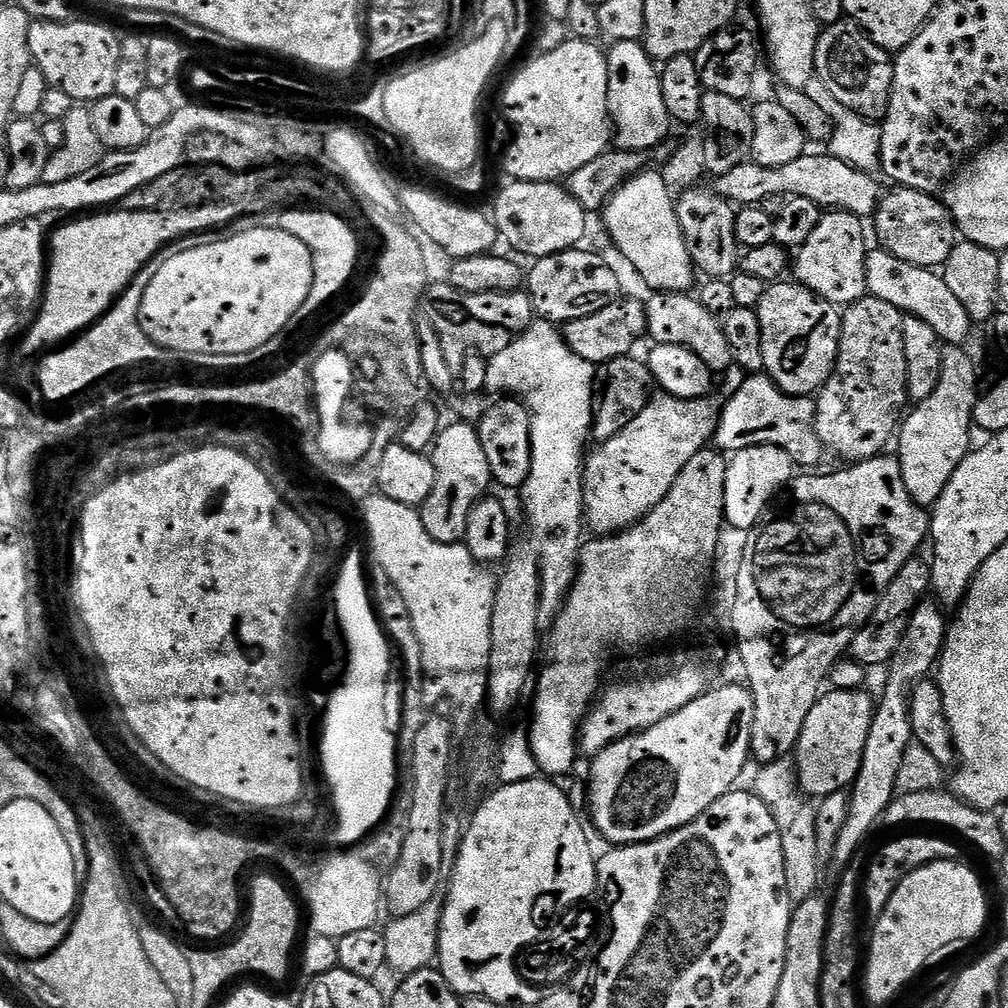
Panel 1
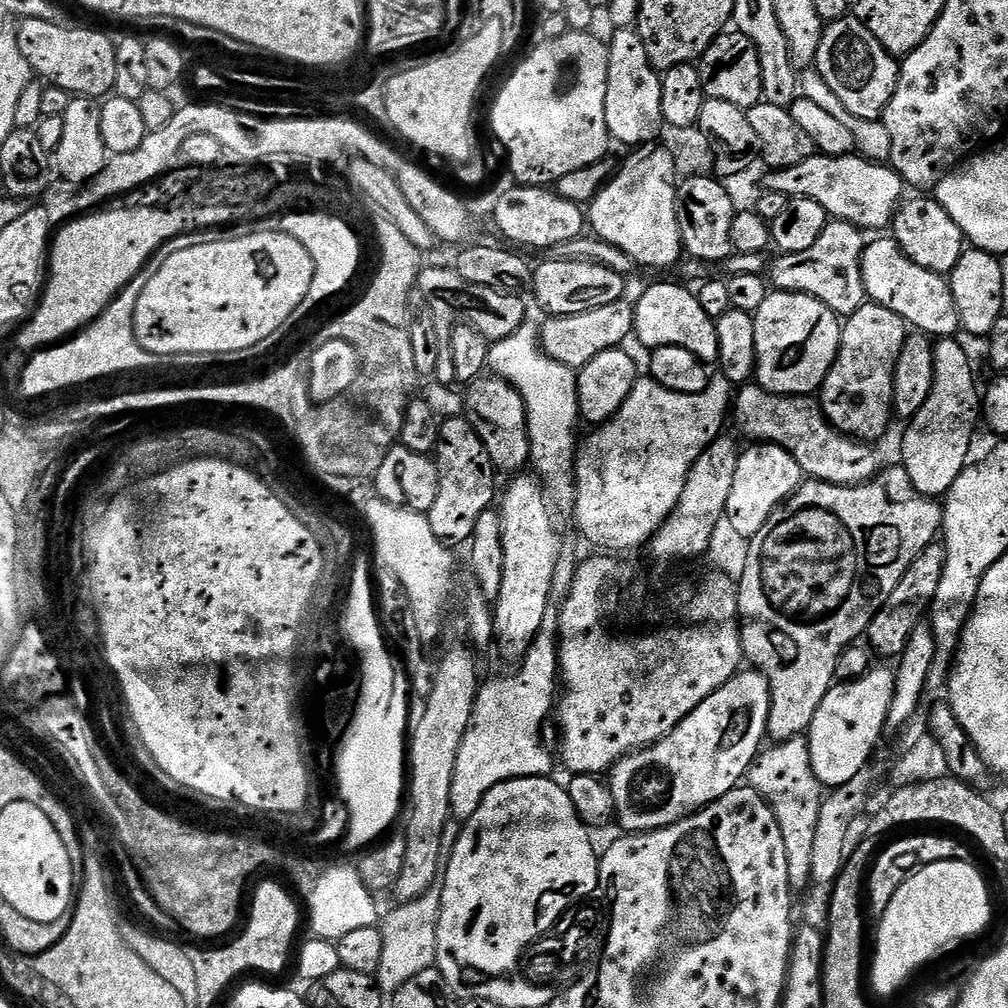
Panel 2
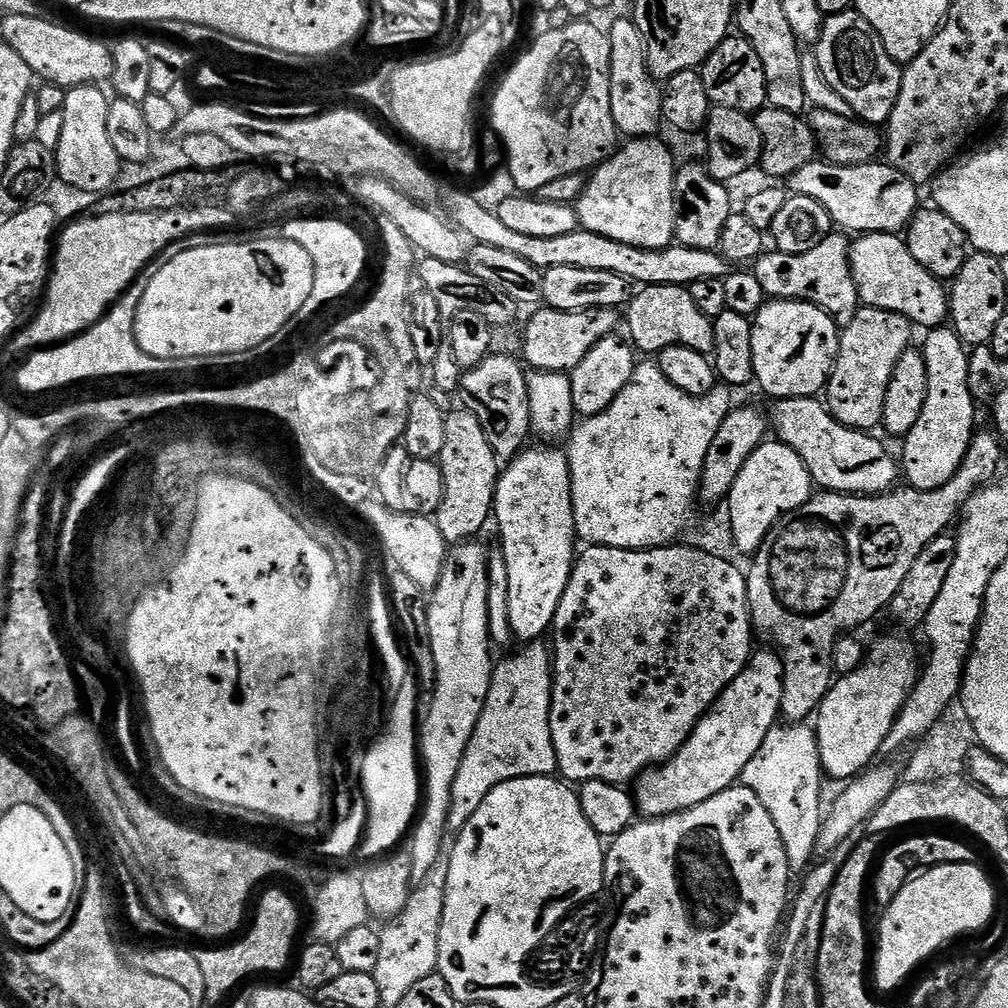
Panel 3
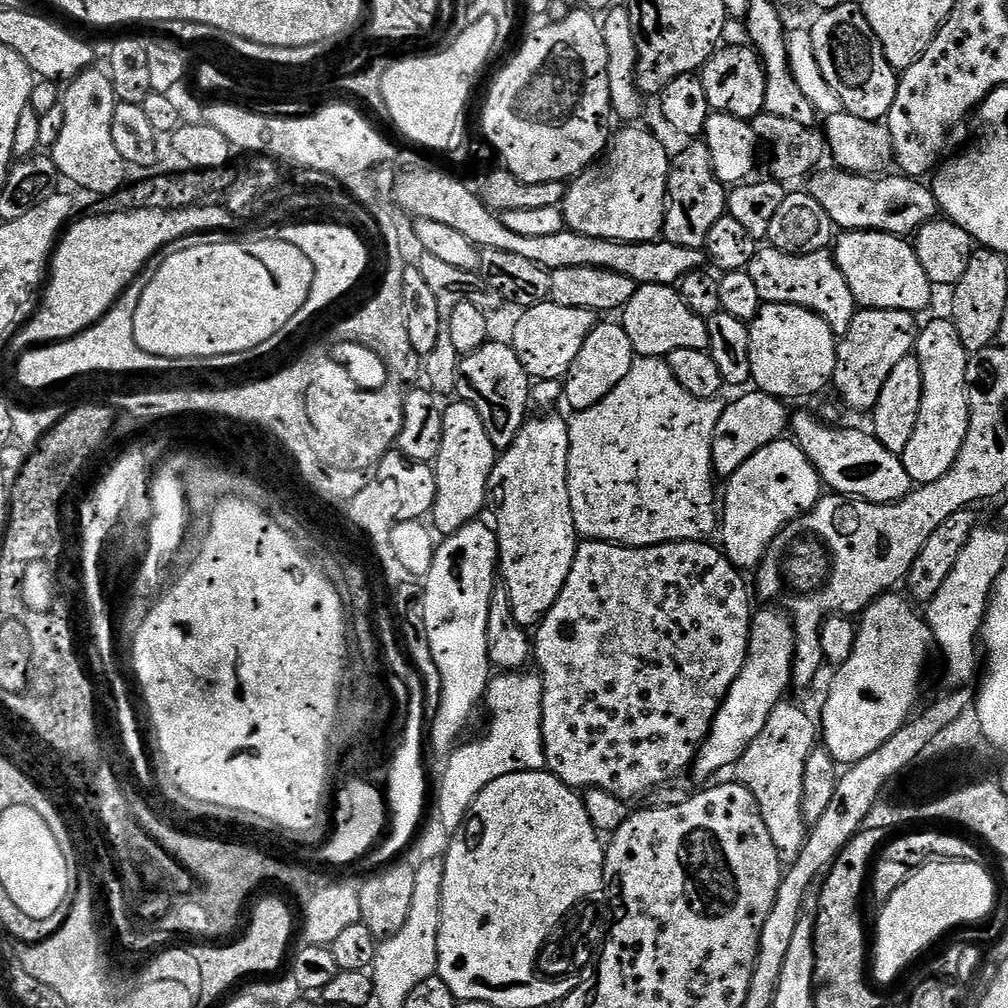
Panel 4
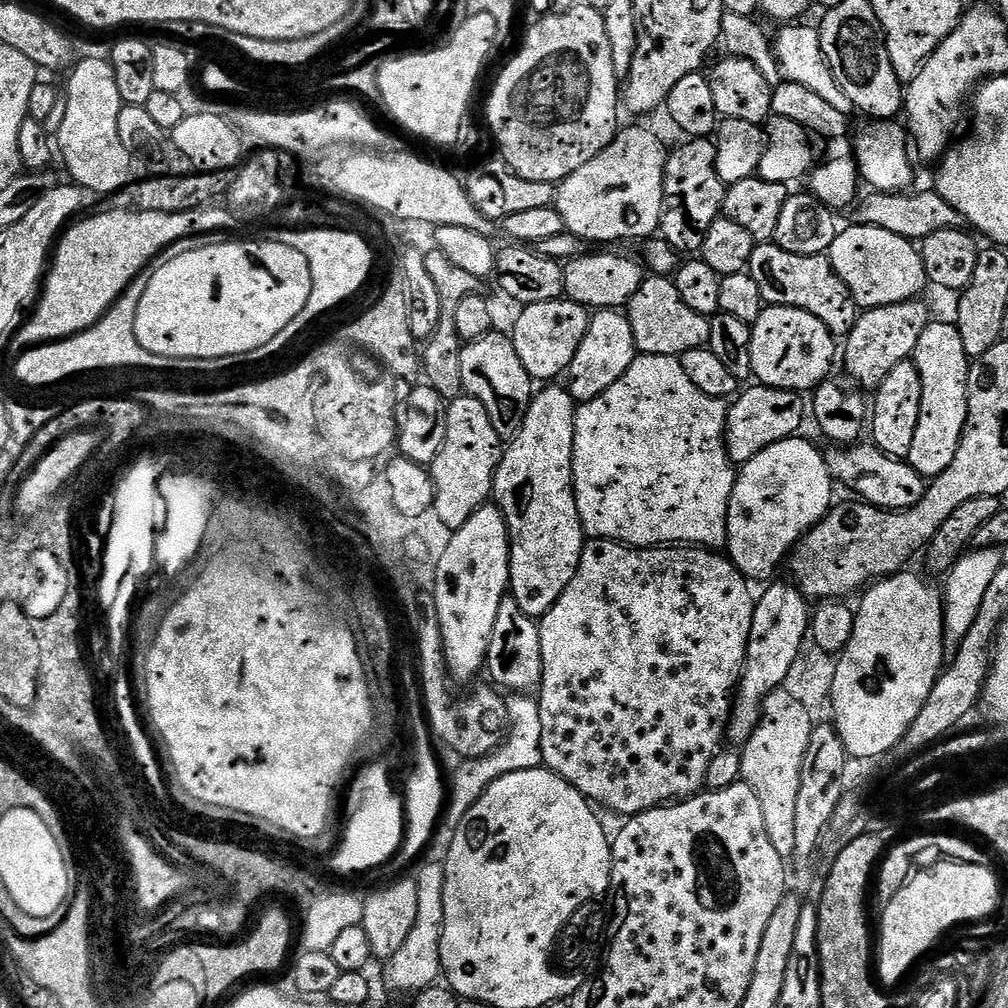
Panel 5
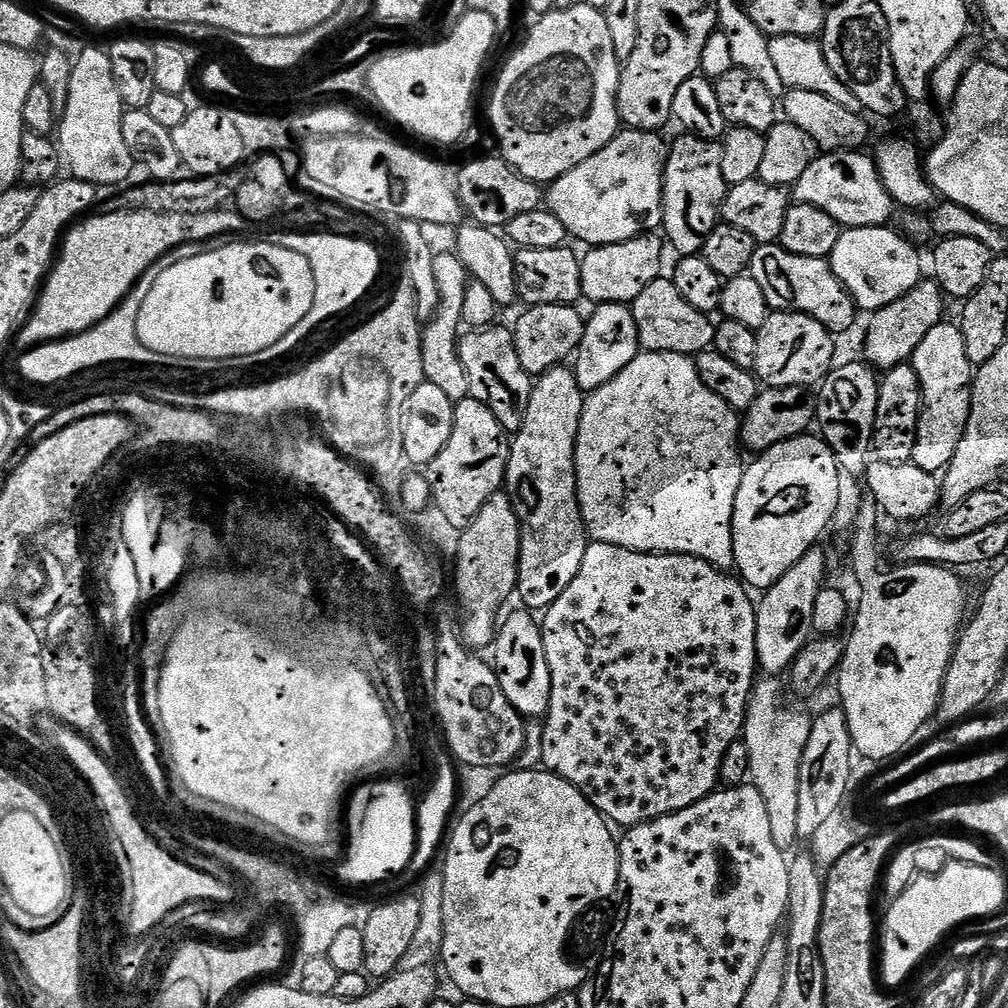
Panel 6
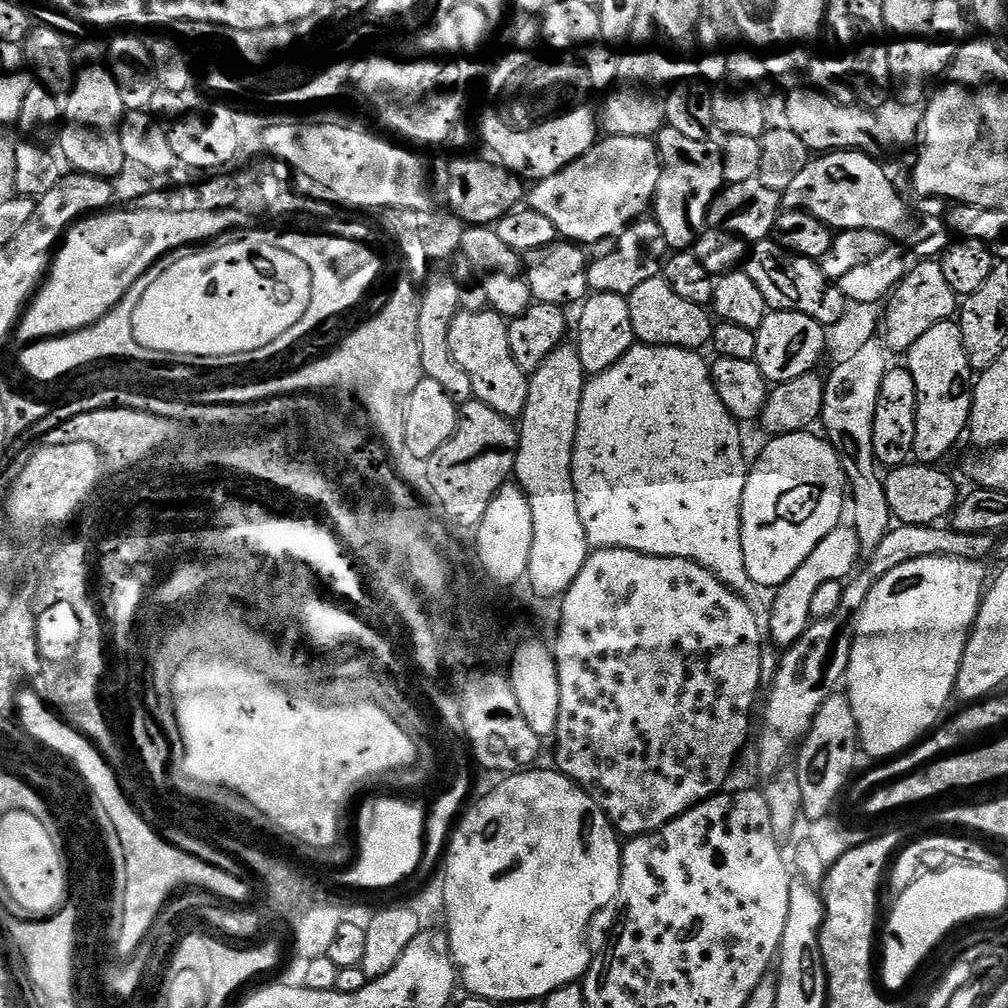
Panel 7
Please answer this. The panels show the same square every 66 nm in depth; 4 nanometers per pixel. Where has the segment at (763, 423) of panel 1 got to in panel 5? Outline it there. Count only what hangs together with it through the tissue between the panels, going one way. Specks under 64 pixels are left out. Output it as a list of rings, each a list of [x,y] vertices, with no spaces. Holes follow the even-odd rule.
[[[860,442],[855,446],[836,446],[827,453],[826,459],[828,468],[832,471],[833,481],[845,484],[848,488],[853,488],[857,492],[861,501],[867,502],[873,508],[883,508],[890,512],[903,512],[906,508],[913,508],[922,498],[926,487],[925,477],[918,475],[908,463],[895,456],[887,456],[879,448],[868,442]]]

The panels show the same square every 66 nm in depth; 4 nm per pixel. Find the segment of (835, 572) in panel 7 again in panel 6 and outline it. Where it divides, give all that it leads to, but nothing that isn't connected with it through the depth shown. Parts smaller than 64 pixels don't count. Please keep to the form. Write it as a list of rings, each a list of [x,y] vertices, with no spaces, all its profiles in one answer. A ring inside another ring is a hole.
[[[820,546],[811,548],[794,567],[786,570],[786,574],[782,574],[782,578],[778,578],[778,582],[774,582],[774,586],[766,589],[761,595],[764,597],[758,600],[758,603],[755,605],[756,663],[763,671],[764,668],[768,671],[765,673],[769,677],[779,677],[781,675],[779,672],[787,673],[796,660],[796,655],[813,639],[814,598],[818,598],[821,588],[825,587],[826,580],[824,580],[824,575],[828,572],[828,556],[823,552],[822,548]]]

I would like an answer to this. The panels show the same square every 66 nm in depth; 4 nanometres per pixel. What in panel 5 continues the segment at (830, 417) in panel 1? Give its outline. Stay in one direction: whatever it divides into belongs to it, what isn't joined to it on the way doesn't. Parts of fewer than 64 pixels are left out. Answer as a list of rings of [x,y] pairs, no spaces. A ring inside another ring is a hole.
[[[919,299],[907,300],[901,304],[891,304],[881,308],[870,308],[861,311],[856,317],[856,325],[846,338],[842,348],[842,360],[848,367],[847,375],[855,380],[864,390],[875,390],[880,387],[882,378],[898,366],[898,362],[909,359],[918,346],[918,338],[922,338],[922,330],[930,322],[928,308],[920,304]]]

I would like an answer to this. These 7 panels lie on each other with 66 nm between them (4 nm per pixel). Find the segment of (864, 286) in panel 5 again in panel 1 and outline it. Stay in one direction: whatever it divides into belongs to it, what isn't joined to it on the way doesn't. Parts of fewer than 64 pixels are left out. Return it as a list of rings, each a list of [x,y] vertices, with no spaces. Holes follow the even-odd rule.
[[[886,250],[869,251],[868,254],[868,290],[882,302],[890,302],[908,316],[916,316],[922,322],[934,326],[941,341],[948,346],[960,346],[971,334],[974,322],[966,314],[962,302],[954,298],[950,286],[946,286],[943,275],[926,268],[915,268],[902,262]]]

